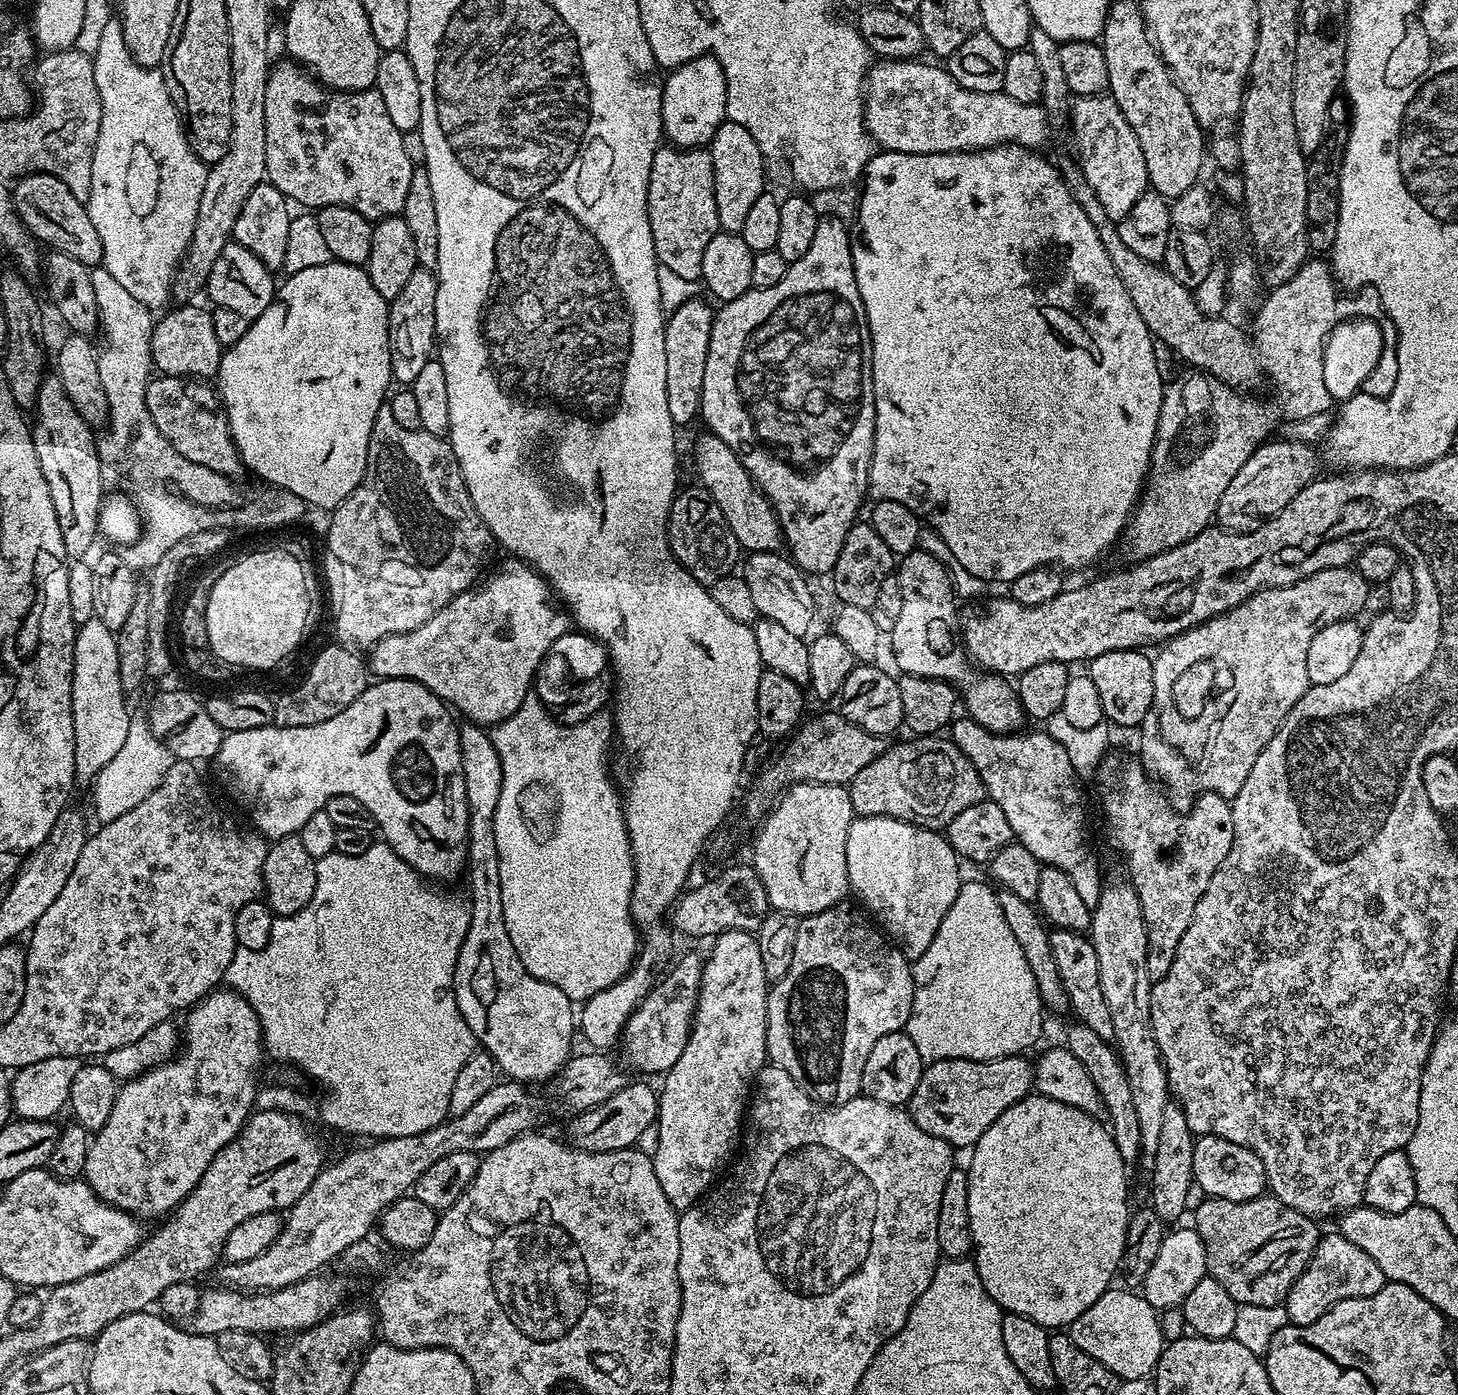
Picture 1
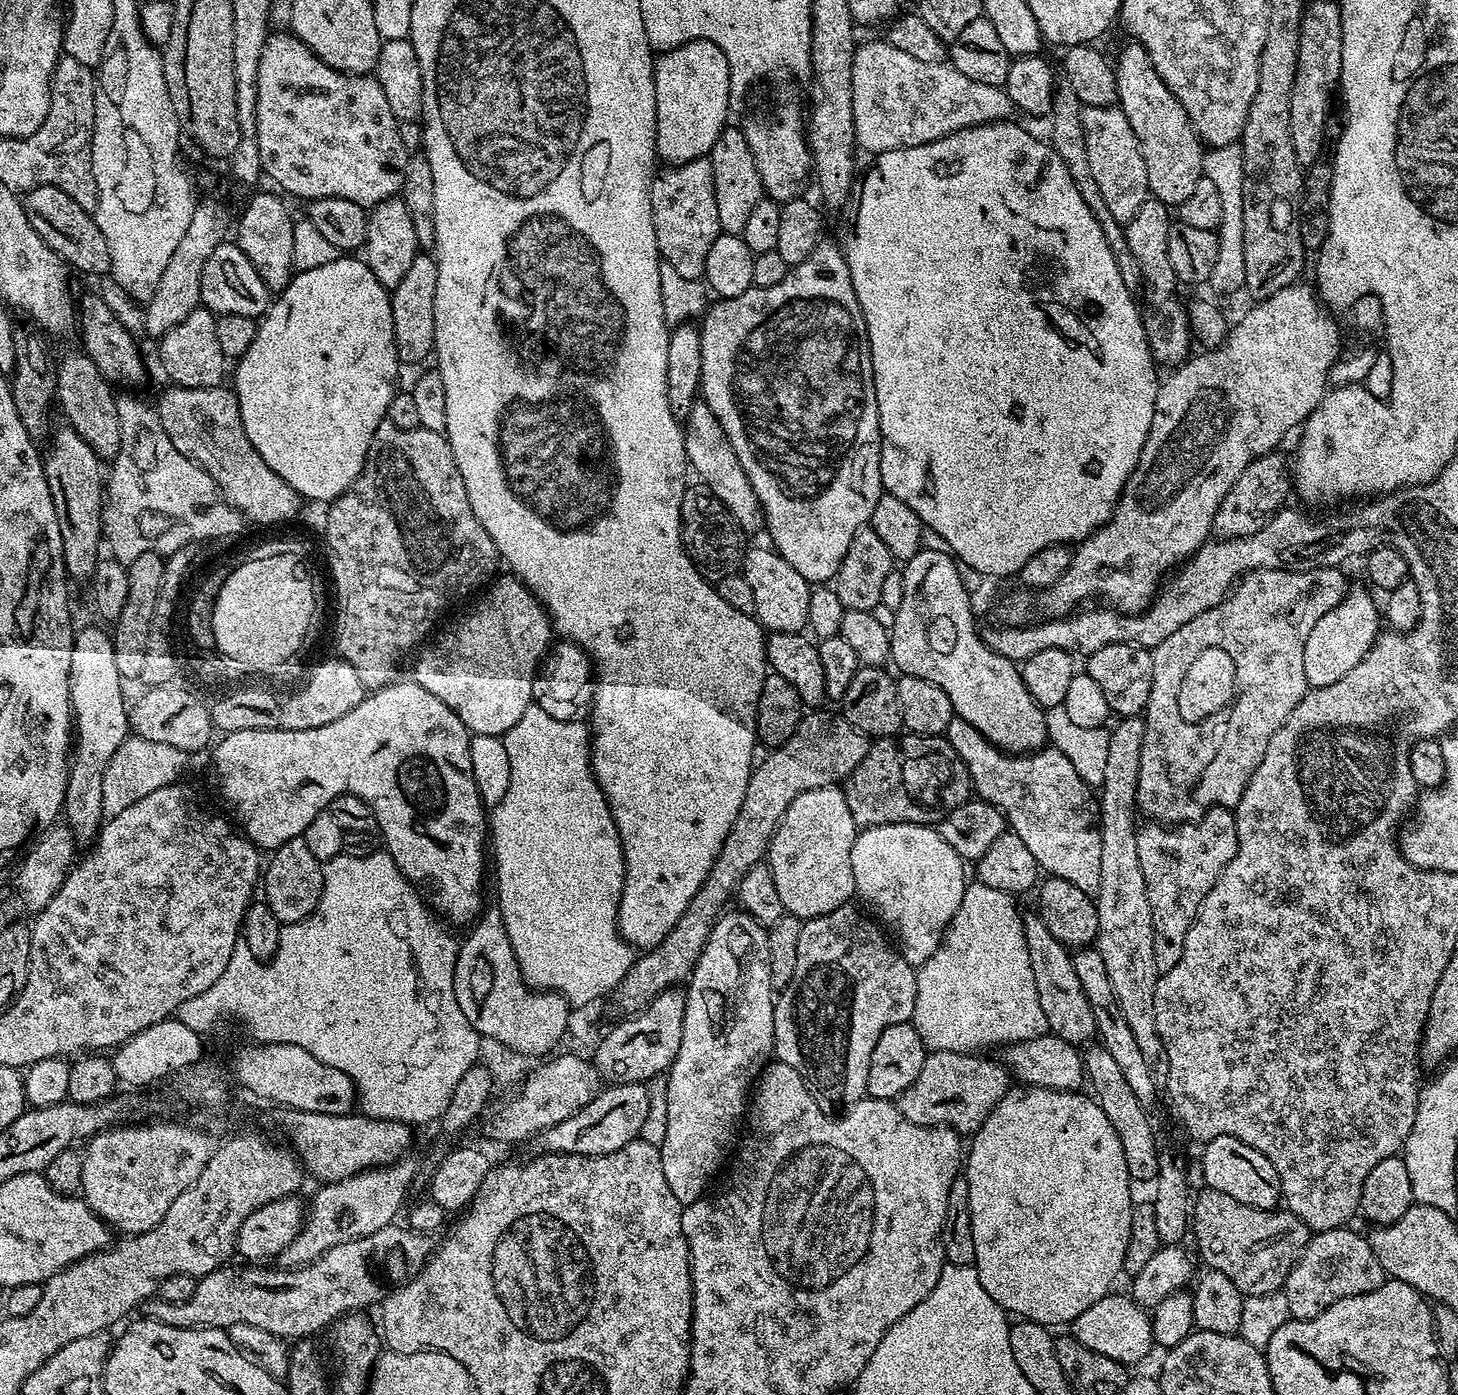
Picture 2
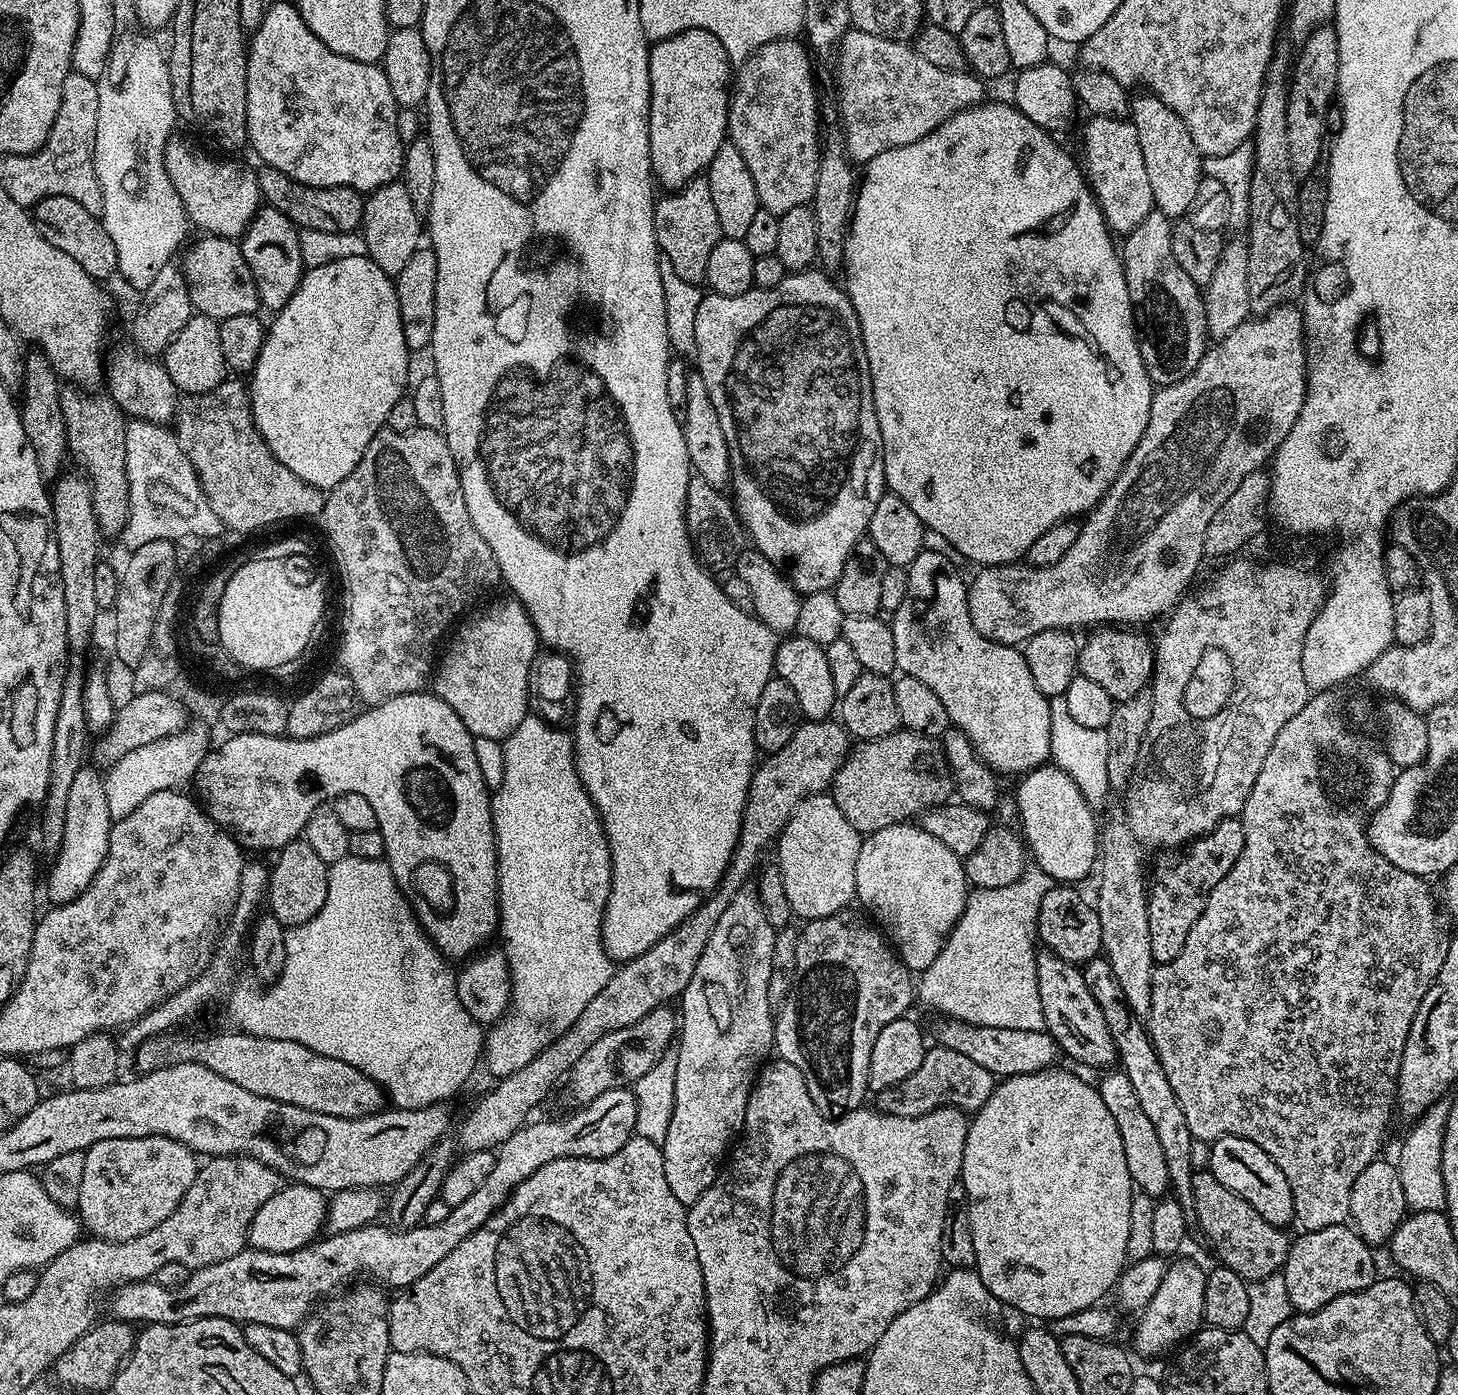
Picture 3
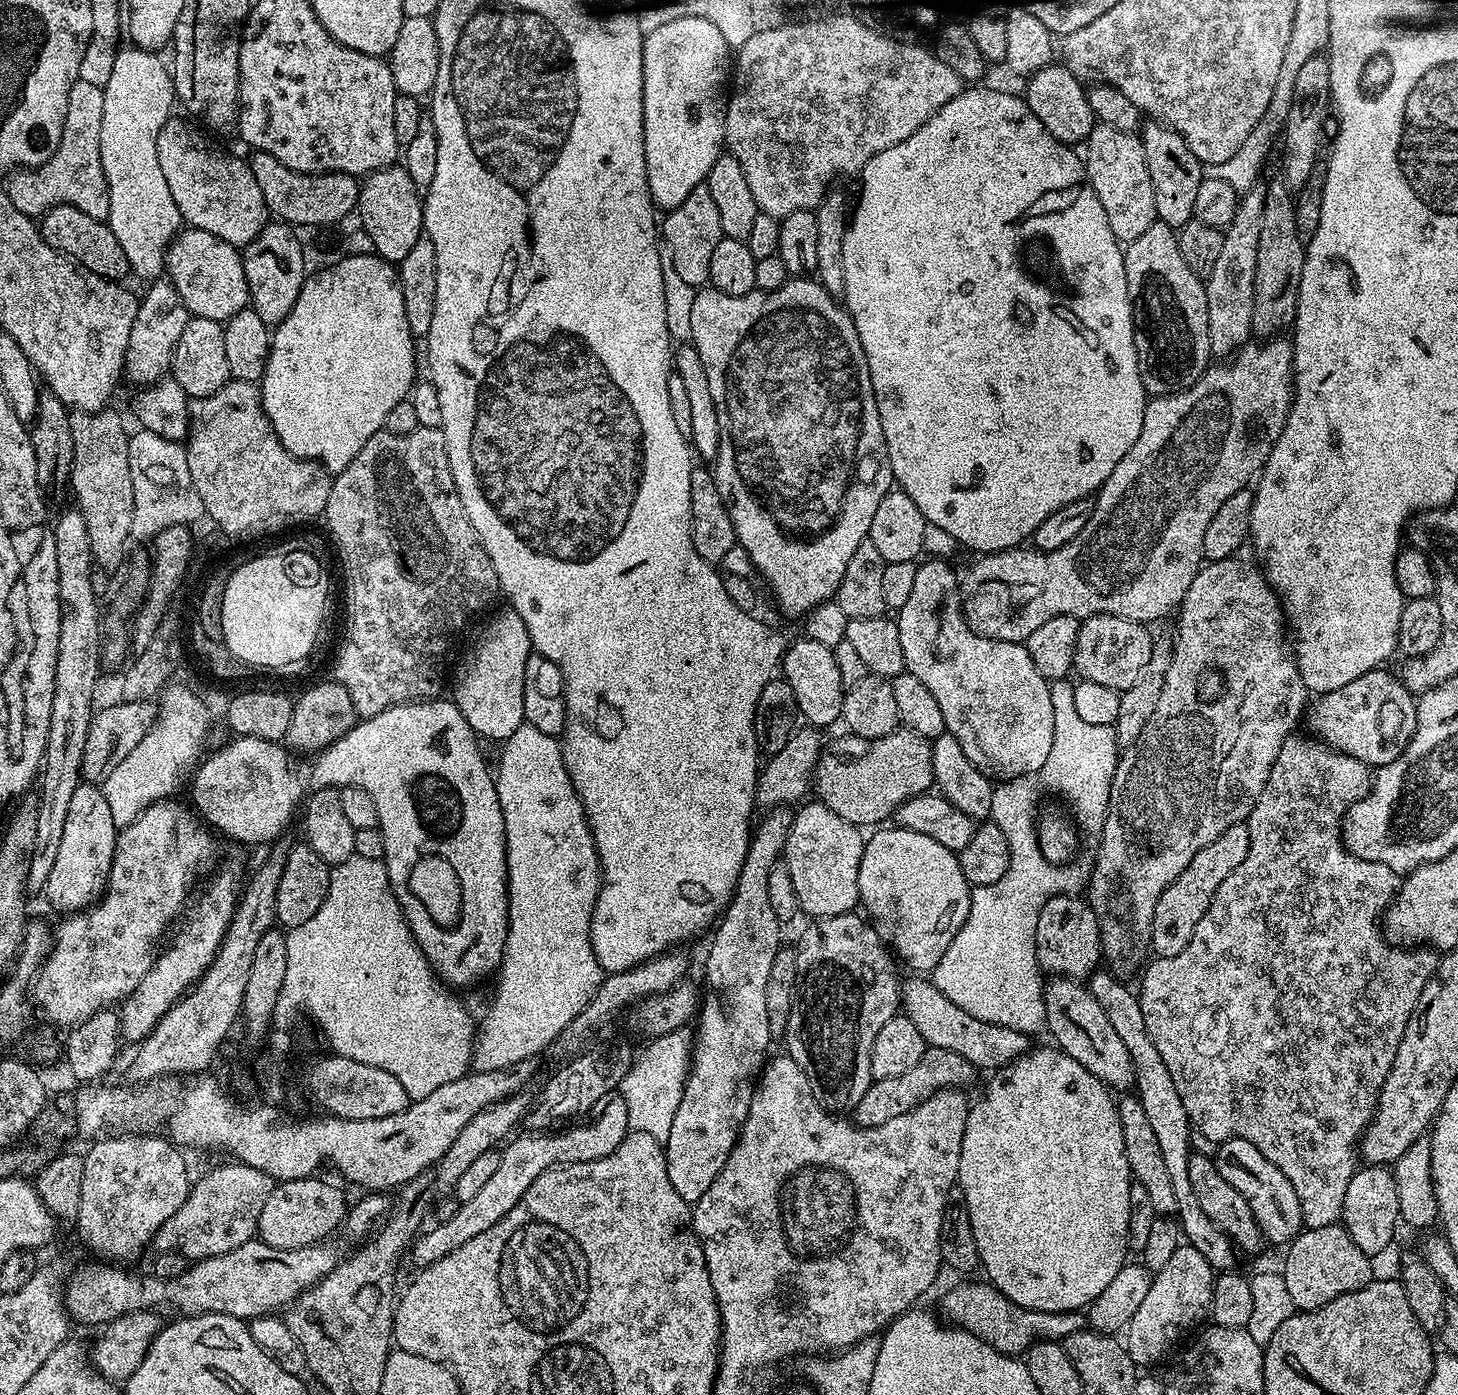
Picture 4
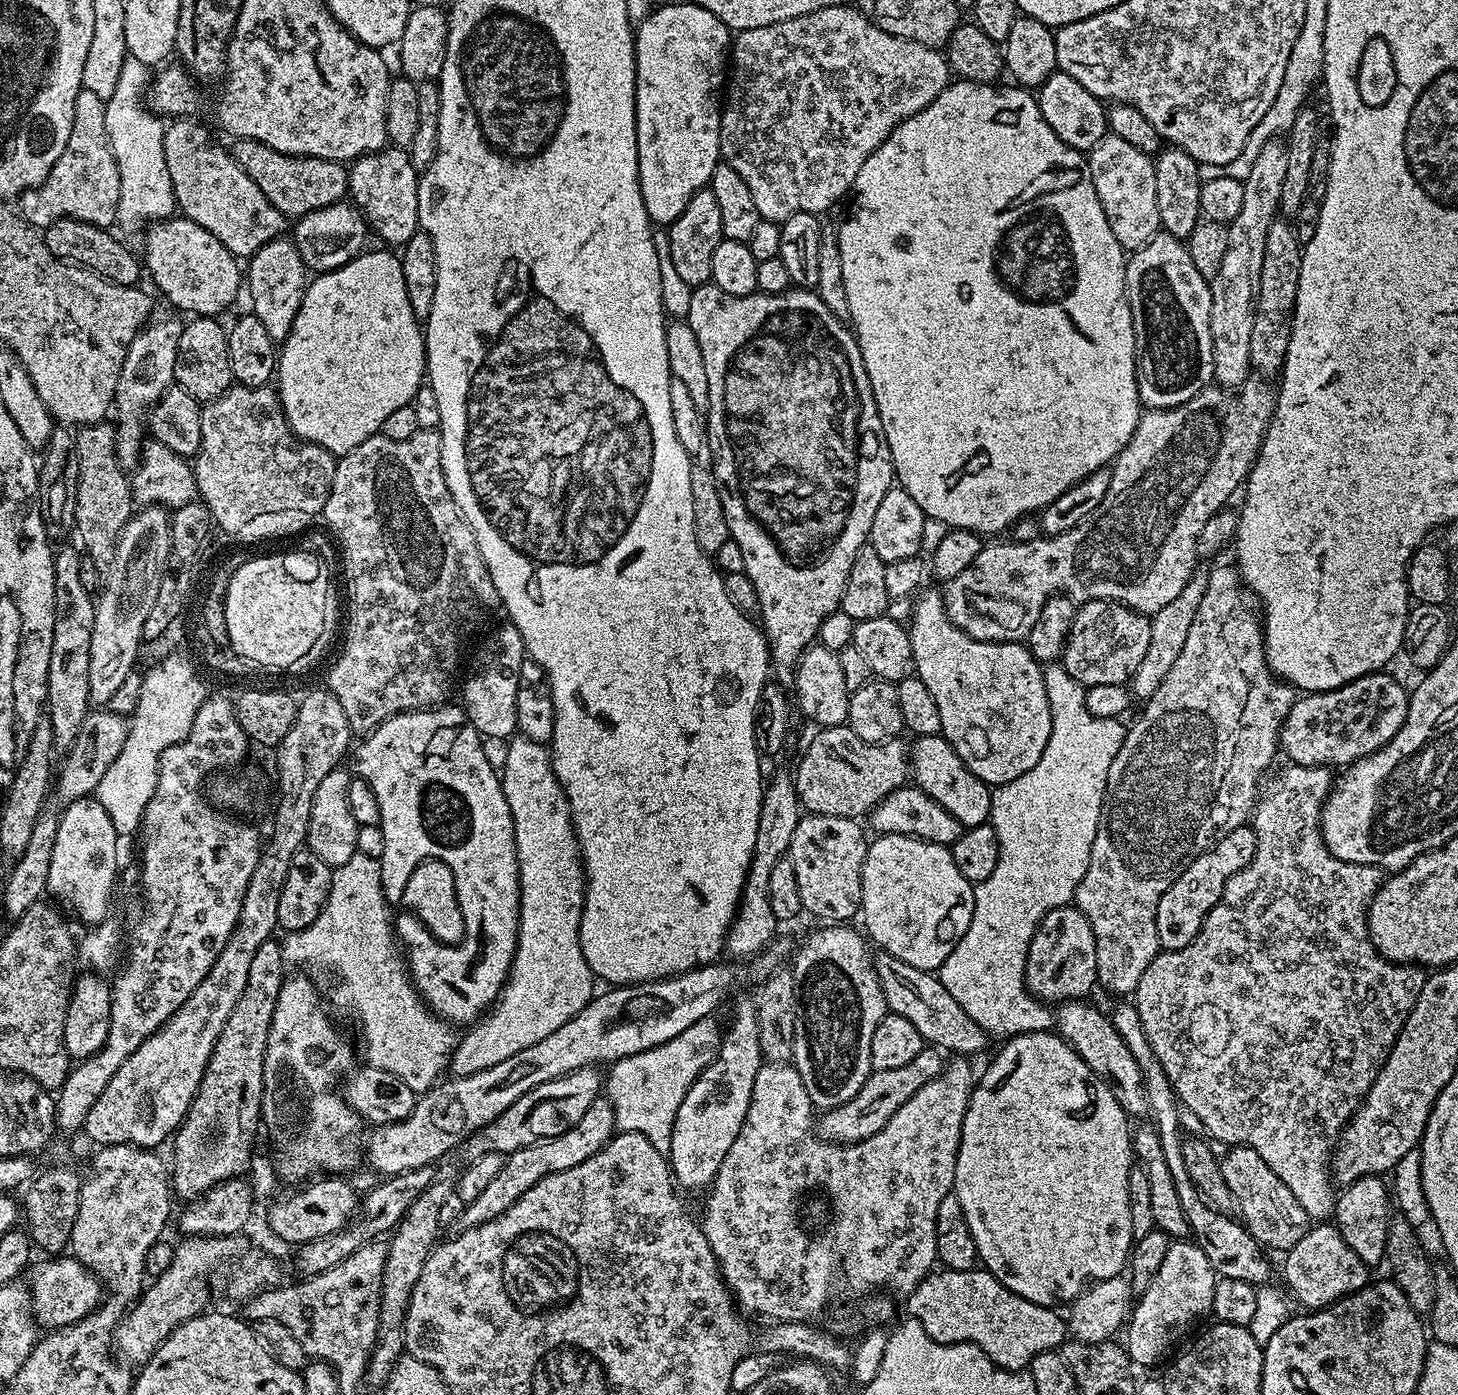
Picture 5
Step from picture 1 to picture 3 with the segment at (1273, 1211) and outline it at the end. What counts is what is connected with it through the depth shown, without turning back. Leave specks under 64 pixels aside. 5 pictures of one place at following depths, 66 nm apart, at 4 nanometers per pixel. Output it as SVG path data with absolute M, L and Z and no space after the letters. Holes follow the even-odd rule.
M1196 1170L1192 1174L1192 1206L1194 1220L1200 1223L1204 1236L1210 1247L1216 1251L1221 1265L1234 1274L1249 1282L1266 1279L1279 1273L1284 1267L1284 1259L1288 1256L1290 1243L1289 1233L1282 1228L1276 1228L1250 1202L1246 1202L1234 1190L1222 1186L1218 1178L1207 1170Z

